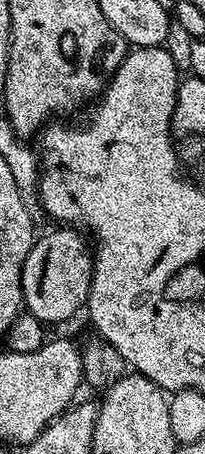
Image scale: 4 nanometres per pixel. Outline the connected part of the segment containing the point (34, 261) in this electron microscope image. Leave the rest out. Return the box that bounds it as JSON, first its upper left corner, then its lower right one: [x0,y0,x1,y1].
[22,228,92,324]

